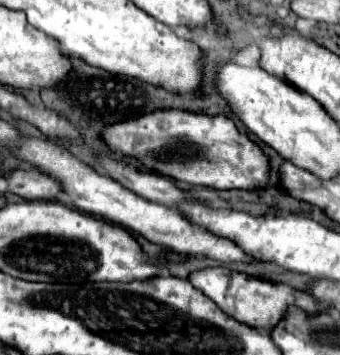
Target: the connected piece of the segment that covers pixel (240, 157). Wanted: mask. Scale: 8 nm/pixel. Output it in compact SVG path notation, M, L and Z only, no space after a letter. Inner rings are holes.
M154 110L142 118L132 118L106 126L100 132L110 152L122 152L140 160L148 170L214 190L264 190L270 180L270 162L262 148L246 134L238 132L226 116L206 116L188 110Z

